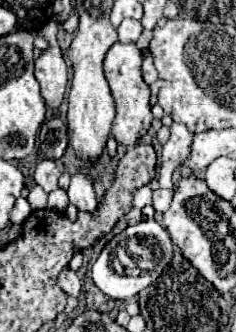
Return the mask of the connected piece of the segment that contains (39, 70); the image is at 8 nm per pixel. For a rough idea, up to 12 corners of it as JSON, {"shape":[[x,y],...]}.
{"shape":[[58,23],[38,31],[48,47],[34,61],[46,105],[62,103],[68,67],[56,41]]}

